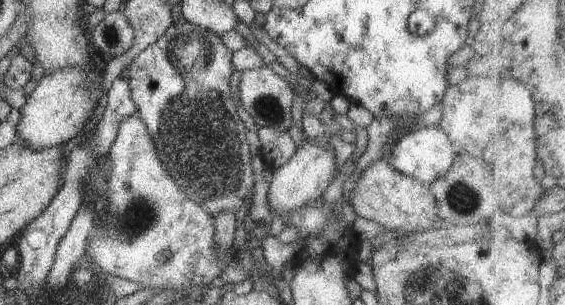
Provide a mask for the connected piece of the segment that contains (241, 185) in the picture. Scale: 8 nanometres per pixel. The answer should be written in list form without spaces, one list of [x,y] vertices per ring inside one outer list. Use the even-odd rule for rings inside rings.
[[[175,21],[128,65],[130,96],[137,107],[136,115],[143,120],[151,139],[154,139],[163,167],[171,174],[171,179],[175,179],[177,187],[213,217],[221,211],[235,213],[245,205],[246,199],[253,196],[256,178],[251,167],[249,143],[245,138],[247,128],[237,114],[236,102],[231,98],[229,77],[235,70],[231,58],[232,51],[223,44],[220,35],[191,22],[181,24]]]

